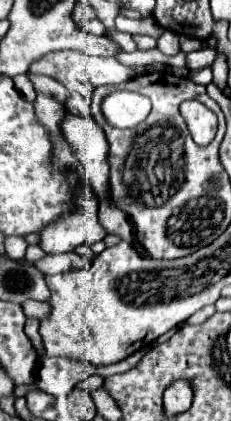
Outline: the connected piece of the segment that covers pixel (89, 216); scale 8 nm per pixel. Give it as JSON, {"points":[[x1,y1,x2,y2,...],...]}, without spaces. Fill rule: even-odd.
{"points":[[89,184,74,189,72,213,62,215,54,223,40,229,40,249,46,253,68,253,82,243,96,243,106,237,106,229,98,221,98,199]]}

